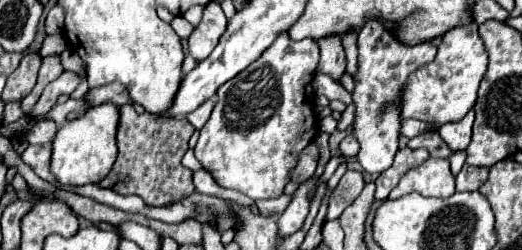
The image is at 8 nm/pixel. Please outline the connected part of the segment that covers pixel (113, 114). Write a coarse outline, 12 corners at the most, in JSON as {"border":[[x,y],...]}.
{"border":[[101,103],[59,127],[51,173],[99,183],[115,163],[119,107]]}

